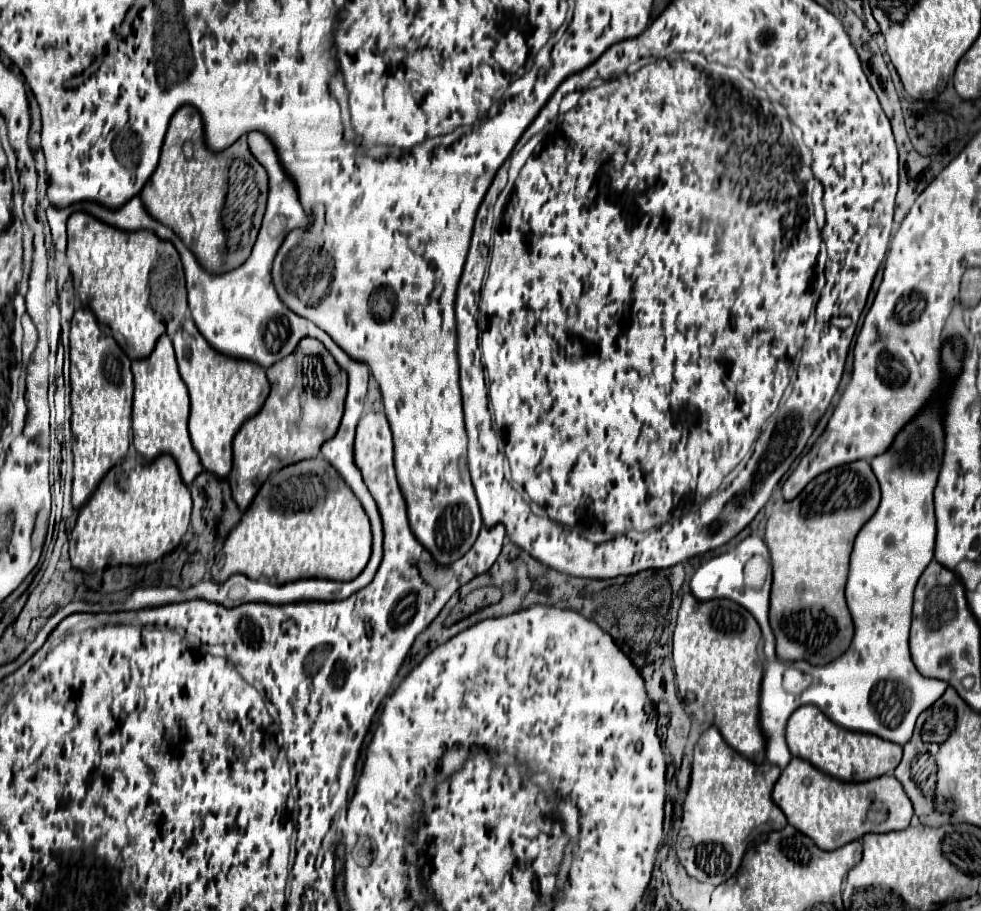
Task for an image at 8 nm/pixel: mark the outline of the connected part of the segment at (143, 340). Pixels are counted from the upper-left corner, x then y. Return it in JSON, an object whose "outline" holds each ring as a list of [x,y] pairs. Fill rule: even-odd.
{"outline":[[[73,213],[67,221],[67,263],[75,281],[75,291],[85,307],[89,307],[101,325],[111,329],[113,339],[117,339],[119,347],[125,351],[129,359],[145,359],[151,355],[157,339],[165,333],[165,325],[159,315],[151,309],[149,303],[149,273],[153,263],[157,261],[159,237],[151,231],[121,231],[93,219],[87,213]]]}

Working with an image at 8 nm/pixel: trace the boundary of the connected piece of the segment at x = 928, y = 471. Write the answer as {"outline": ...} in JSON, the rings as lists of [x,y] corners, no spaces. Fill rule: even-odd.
{"outline":[[[933,401],[897,435],[887,453],[871,461],[873,473],[881,485],[881,505],[861,527],[851,553],[847,579],[847,607],[855,623],[851,647],[827,665],[809,665],[805,661],[785,663],[773,653],[773,639],[765,639],[765,673],[759,697],[759,725],[765,737],[767,761],[785,769],[791,753],[785,741],[785,725],[791,713],[801,705],[817,705],[833,723],[873,733],[891,743],[905,745],[911,739],[917,717],[929,709],[947,689],[945,681],[919,675],[909,655],[909,625],[913,589],[925,567],[933,559],[935,513],[933,489],[943,459],[943,423],[941,403]],[[797,667],[813,675],[813,683],[801,695],[791,695],[781,687],[785,669]]]}

